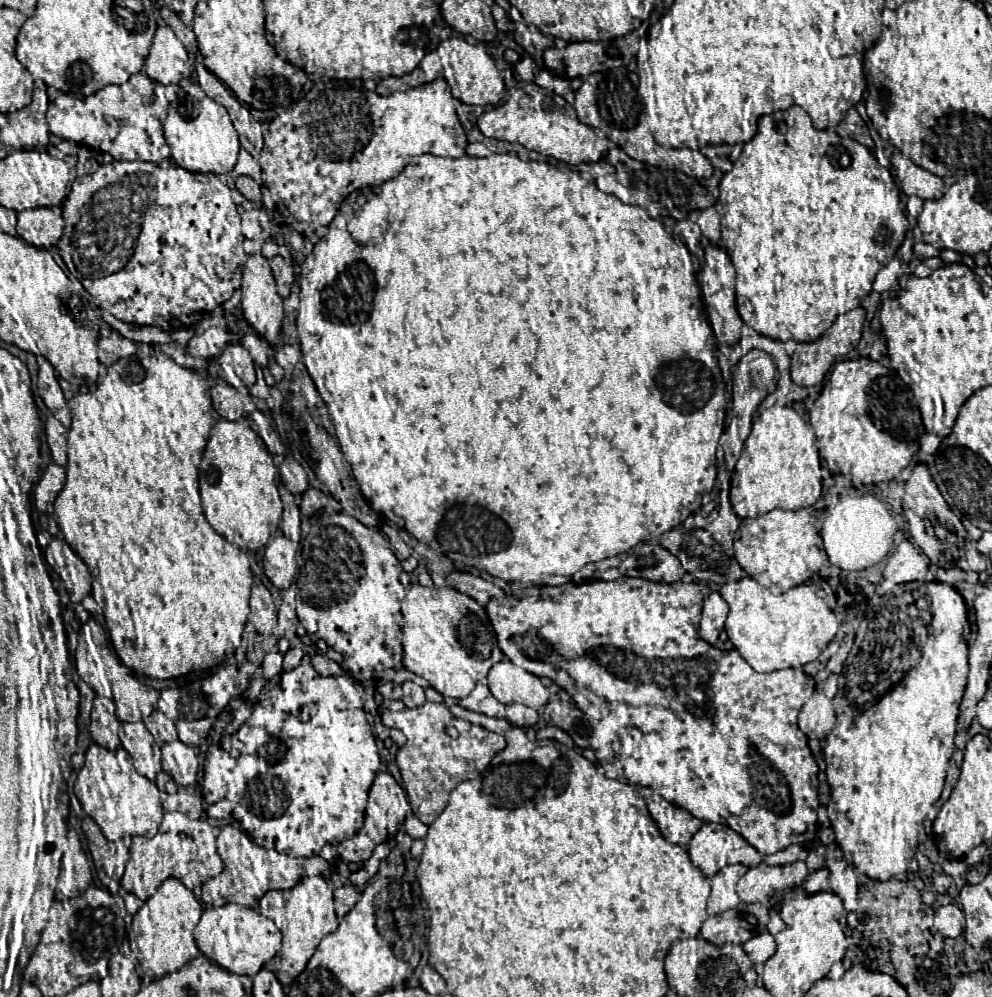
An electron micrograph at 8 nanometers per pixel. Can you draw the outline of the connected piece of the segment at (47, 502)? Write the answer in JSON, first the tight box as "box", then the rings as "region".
{"box":[35,463,63,511],"region":[[[49,463],[35,489],[35,505],[39,511],[51,509],[61,483],[63,483],[63,467],[57,463]]]}

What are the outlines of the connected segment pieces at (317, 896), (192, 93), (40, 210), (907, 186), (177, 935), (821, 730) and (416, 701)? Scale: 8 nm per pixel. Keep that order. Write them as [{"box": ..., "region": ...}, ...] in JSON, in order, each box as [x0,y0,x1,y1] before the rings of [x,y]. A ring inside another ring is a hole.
[{"box":[259,877,337,981],"region":[[[303,877],[299,885],[283,891],[265,891],[259,899],[259,909],[265,917],[273,919],[273,923],[283,933],[283,947],[279,953],[279,961],[275,961],[275,975],[283,981],[285,977],[295,977],[303,971],[305,963],[317,949],[319,941],[337,929],[337,913],[333,905],[333,889],[323,877]]]},{"box":[163,79,241,175],"region":[[[183,79],[177,85],[177,97],[167,105],[163,133],[167,137],[167,145],[171,147],[171,161],[183,169],[191,169],[195,173],[225,175],[237,163],[241,145],[227,113],[209,97],[205,97],[199,85],[189,79]]]},{"box":[17,207,63,247],"region":[[[37,207],[17,213],[17,233],[35,247],[53,247],[63,235],[63,217],[59,208]]]},{"box":[891,153,947,199],"region":[[[899,153],[893,155],[891,163],[895,167],[895,173],[901,181],[901,189],[905,195],[915,195],[921,199],[935,199],[947,191],[947,185],[943,183],[941,177],[933,175],[931,171],[927,171],[923,167],[909,163]]]},{"box":[131,877,201,977],"region":[[[169,877],[161,883],[161,887],[143,903],[143,907],[133,915],[131,931],[131,947],[137,955],[137,961],[143,969],[155,973],[157,977],[185,965],[193,957],[197,957],[199,947],[193,939],[193,927],[201,917],[201,901],[195,897],[191,889],[187,889],[177,877]]]},{"box":[799,693,835,739],"region":[[[813,693],[799,711],[799,729],[811,739],[825,739],[835,725],[835,711],[823,693]]]},{"box":[401,681,425,707],"region":[[[403,681],[401,683],[401,701],[407,705],[407,707],[419,707],[425,703],[425,695],[423,695],[423,687],[417,685],[415,681]]]}]

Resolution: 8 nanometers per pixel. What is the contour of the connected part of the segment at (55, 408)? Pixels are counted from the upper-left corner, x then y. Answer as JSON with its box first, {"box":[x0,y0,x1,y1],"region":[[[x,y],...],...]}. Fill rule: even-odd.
{"box":[37,361,71,427],"region":[[[41,361],[39,365],[39,379],[37,379],[37,389],[41,393],[41,399],[45,401],[45,405],[51,409],[51,413],[65,425],[69,427],[71,423],[71,411],[67,407],[67,401],[55,381],[55,373],[49,361]]]}

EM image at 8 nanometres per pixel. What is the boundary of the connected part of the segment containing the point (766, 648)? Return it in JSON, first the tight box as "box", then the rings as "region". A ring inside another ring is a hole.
{"box":[719,577,837,673],"region":[[[743,577],[721,585],[719,593],[729,603],[729,617],[725,621],[729,641],[757,673],[801,669],[815,661],[837,633],[835,613],[805,583],[783,595],[771,595],[755,579]]]}

